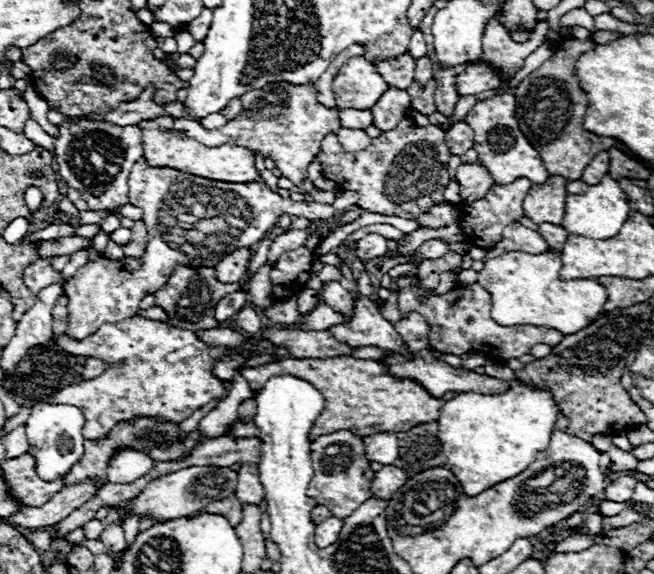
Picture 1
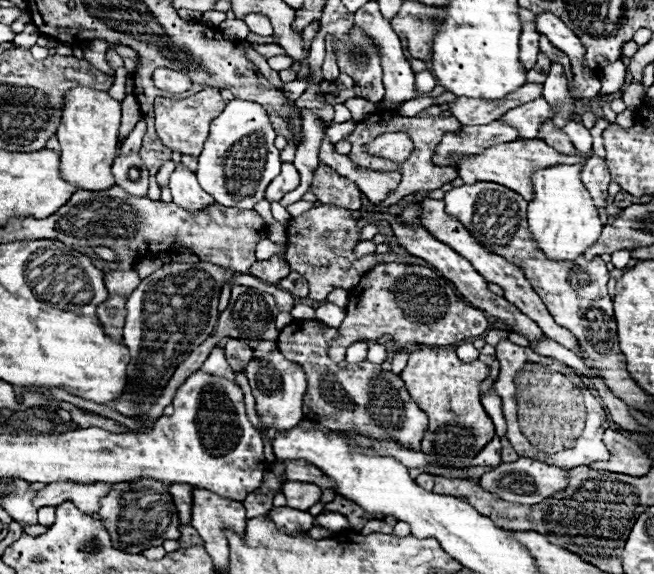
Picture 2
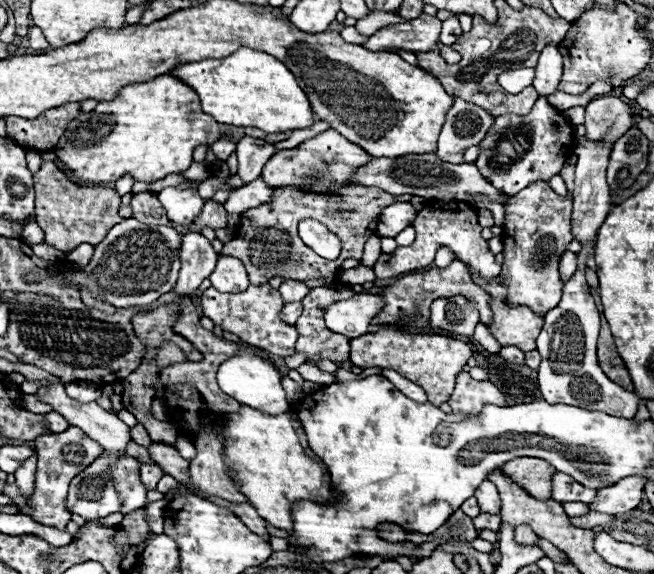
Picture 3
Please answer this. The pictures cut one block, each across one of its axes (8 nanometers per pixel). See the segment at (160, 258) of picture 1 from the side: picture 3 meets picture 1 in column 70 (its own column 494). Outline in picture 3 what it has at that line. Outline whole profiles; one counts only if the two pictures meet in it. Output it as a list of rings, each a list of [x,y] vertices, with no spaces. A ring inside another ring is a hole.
[[[470,268],[472,282],[478,284],[482,290],[490,296],[490,308],[492,308],[492,322],[486,324],[492,332],[492,336],[502,346],[516,346],[522,352],[536,350],[536,338],[542,330],[544,320],[530,312],[530,308],[510,308],[506,304],[506,284],[502,284],[502,278],[496,276],[496,280],[482,280],[478,272]]]

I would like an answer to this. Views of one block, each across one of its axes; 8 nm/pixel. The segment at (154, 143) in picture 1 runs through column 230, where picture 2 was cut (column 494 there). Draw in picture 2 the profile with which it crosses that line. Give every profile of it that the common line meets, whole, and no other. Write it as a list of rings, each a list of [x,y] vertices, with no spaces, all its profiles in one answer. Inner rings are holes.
[[[514,140],[506,144],[496,144],[484,150],[484,154],[474,156],[474,158],[464,158],[458,164],[458,176],[464,180],[464,184],[474,184],[474,182],[496,182],[502,184],[514,192],[518,192],[524,200],[532,200],[534,196],[534,184],[532,184],[532,174],[550,168],[554,164],[580,164],[586,160],[588,154],[584,152],[574,152],[574,154],[560,154],[556,148],[550,148],[542,140]]]

